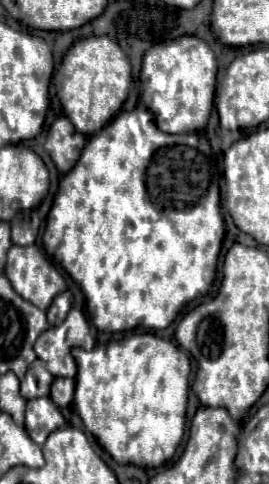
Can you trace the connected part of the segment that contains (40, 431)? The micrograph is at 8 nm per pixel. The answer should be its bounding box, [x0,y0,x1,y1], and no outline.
[26,398,66,444]

